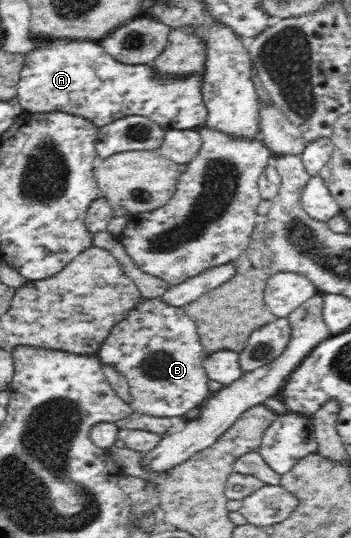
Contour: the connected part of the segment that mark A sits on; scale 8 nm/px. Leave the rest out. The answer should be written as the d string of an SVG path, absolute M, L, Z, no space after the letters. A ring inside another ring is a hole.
M39 39L38 47L25 54L25 62L20 70L18 84L19 105L22 112L67 113L93 123L97 128L111 124L128 116L147 117L165 129L189 130L206 124L208 108L201 96L202 74L185 80L160 80L153 73L153 67L137 63L121 63L105 52L98 41L78 39Z

